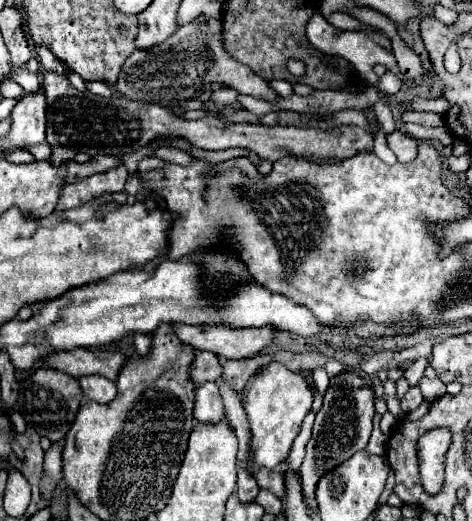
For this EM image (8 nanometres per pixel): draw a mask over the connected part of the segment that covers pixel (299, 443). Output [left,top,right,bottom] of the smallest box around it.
[278,411,314,473]

